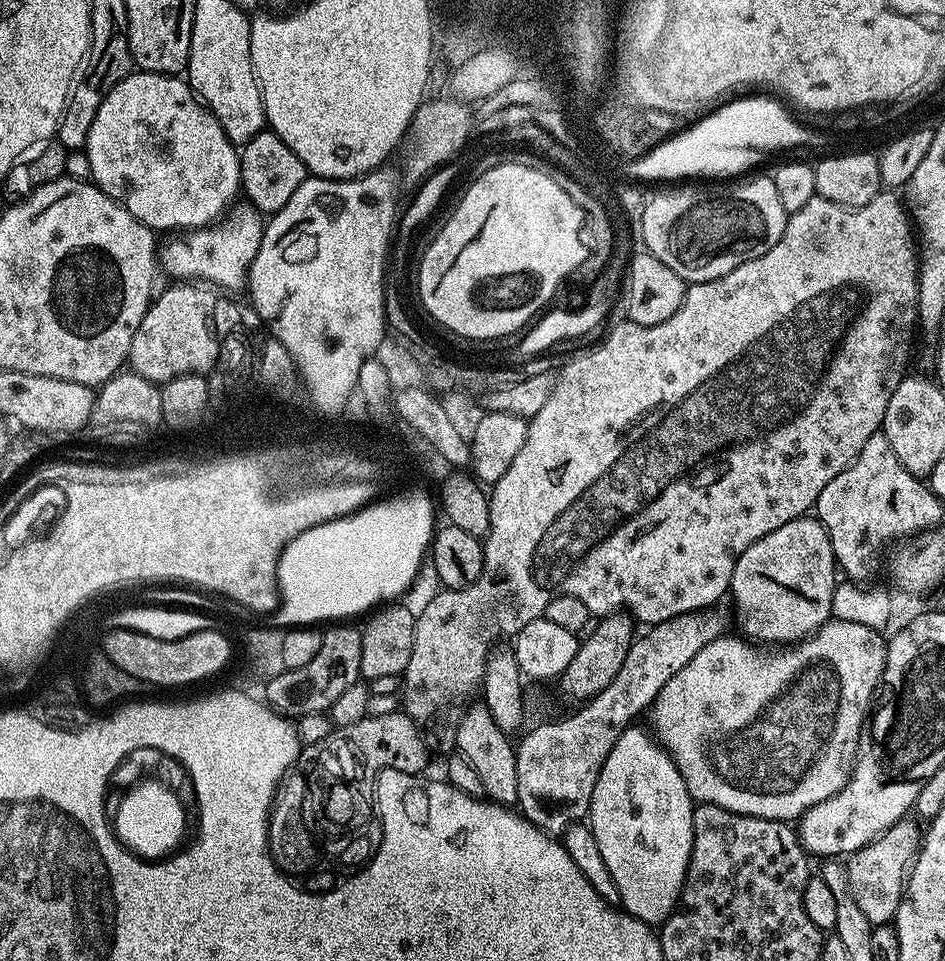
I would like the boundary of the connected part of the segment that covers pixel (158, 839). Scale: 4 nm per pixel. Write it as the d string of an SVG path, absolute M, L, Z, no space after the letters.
M144 782L133 785L118 806L113 819L115 835L133 855L157 861L165 859L180 842L186 828L186 814L179 798L164 785Z

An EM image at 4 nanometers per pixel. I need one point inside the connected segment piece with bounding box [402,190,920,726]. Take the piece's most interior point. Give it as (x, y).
(660, 456)

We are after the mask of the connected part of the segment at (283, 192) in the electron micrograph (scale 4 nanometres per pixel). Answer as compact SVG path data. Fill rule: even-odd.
M271 130L258 133L254 138L250 138L248 144L239 149L240 157L240 187L247 203L252 204L261 214L271 214L282 210L286 202L290 202L290 197L294 195L294 190L302 186L304 180L309 179L310 173L307 166L278 138L278 134Z

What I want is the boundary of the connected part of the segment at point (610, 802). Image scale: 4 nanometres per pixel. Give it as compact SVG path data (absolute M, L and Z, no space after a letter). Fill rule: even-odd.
M628 727L618 742L614 742L598 774L598 782L594 782L586 823L594 834L594 842L598 842L598 851L606 862L606 870L610 870L610 878L614 878L614 886L618 886L619 903L623 911L642 924L660 926L676 911L684 879L688 877L694 801L668 753L654 743L649 735L647 737L635 728Z

